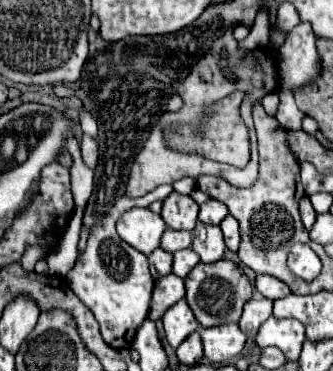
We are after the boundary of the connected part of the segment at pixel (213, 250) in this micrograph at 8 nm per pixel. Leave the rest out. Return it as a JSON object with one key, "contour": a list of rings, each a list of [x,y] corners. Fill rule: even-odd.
{"contour":[[[205,226],[205,238],[199,236],[199,230],[193,232],[193,250],[201,256],[201,262],[215,262],[223,258],[225,252],[225,242],[223,242],[223,232],[219,226]]]}

